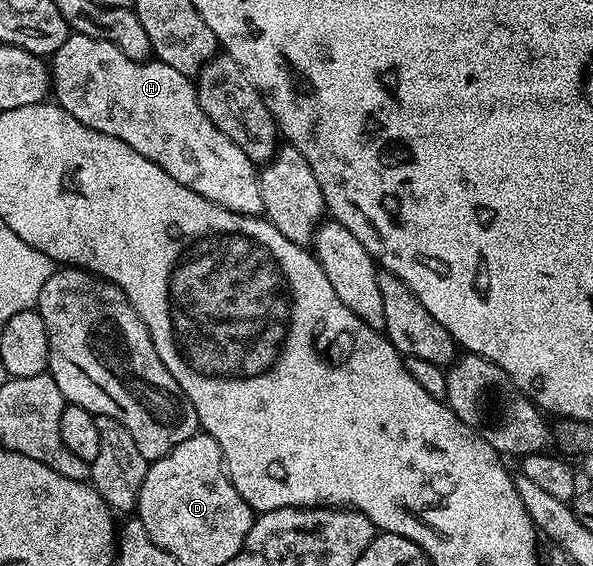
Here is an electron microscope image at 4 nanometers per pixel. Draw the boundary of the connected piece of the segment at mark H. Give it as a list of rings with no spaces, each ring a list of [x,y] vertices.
[[[69,32],[66,43],[50,57],[50,77],[54,82],[54,97],[78,123],[88,125],[94,131],[122,139],[138,155],[146,155],[150,163],[158,163],[170,179],[178,179],[182,187],[190,187],[202,199],[210,199],[218,207],[226,207],[235,213],[254,217],[264,212],[260,175],[257,166],[202,111],[196,98],[196,86],[193,78],[182,71],[174,71],[166,63],[155,59],[135,61],[109,41],[99,41],[90,35]]]

